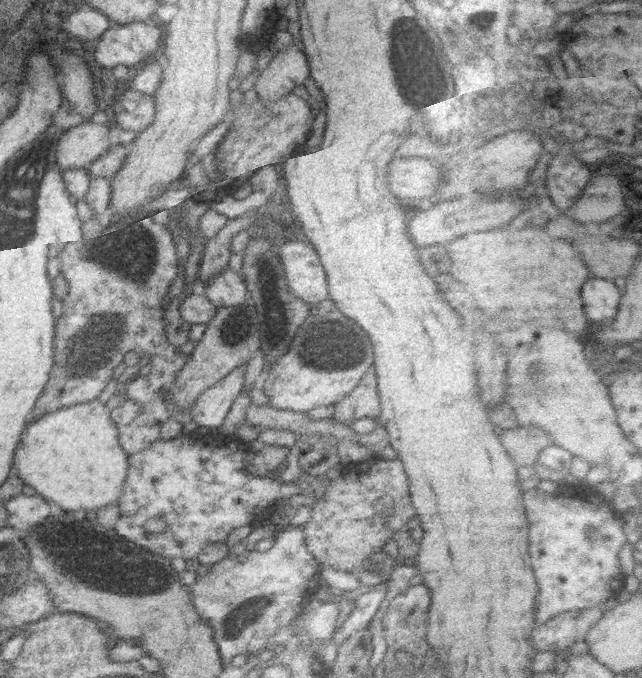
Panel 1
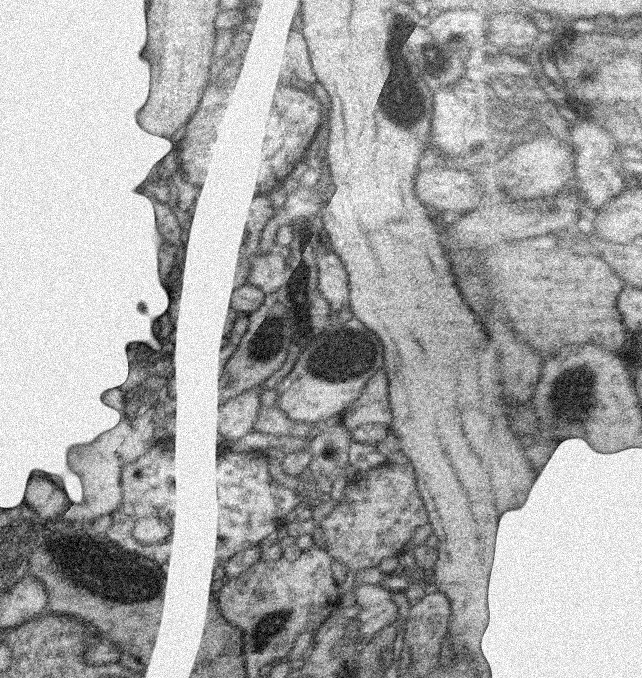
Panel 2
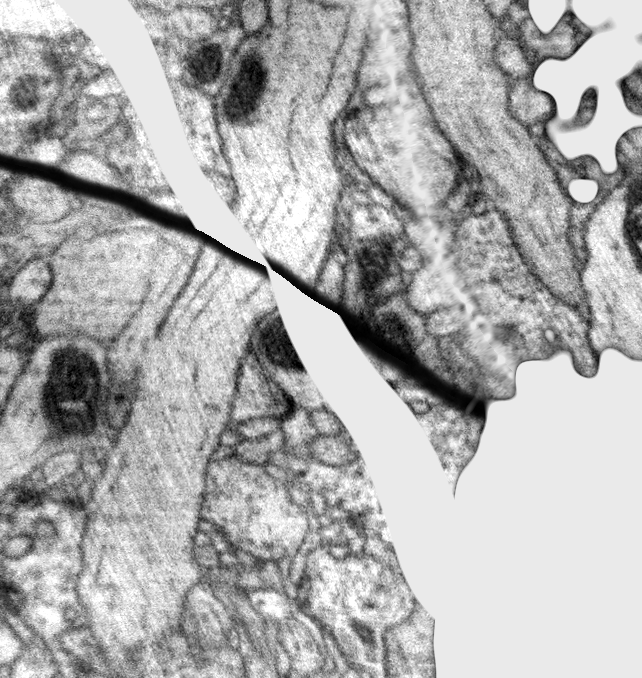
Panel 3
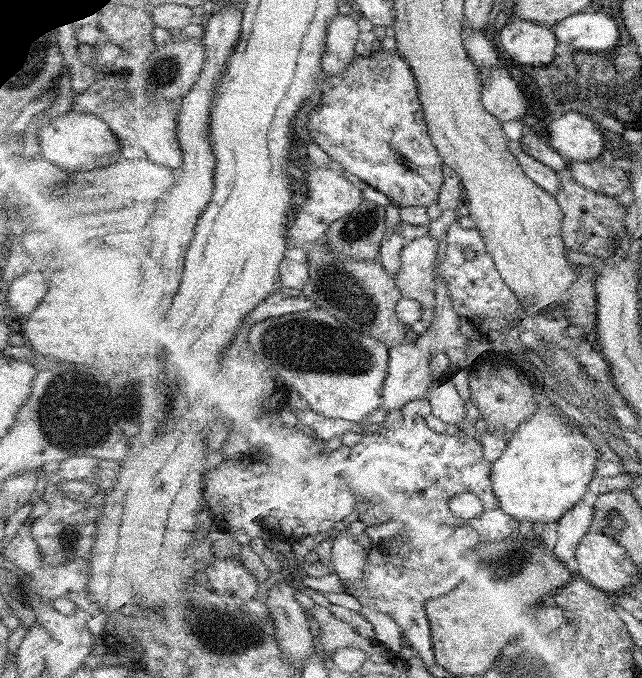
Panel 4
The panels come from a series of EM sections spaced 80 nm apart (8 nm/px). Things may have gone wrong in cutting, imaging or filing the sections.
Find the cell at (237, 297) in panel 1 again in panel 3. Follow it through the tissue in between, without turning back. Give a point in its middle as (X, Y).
(433, 289)

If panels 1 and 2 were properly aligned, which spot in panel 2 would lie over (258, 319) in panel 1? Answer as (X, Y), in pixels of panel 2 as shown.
(287, 330)

